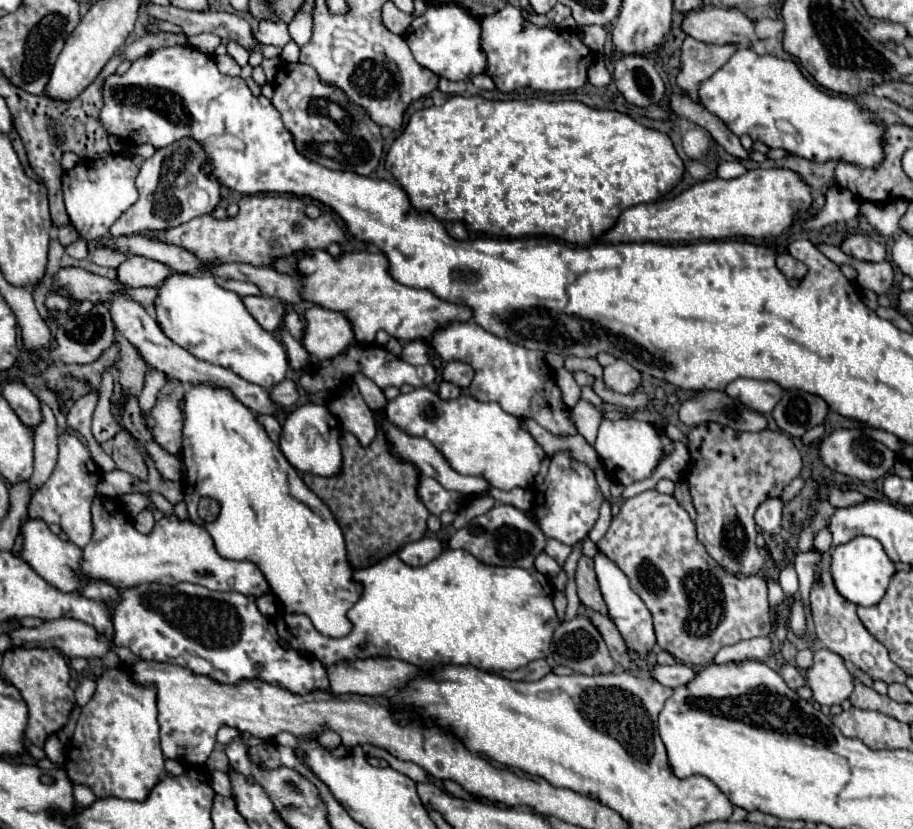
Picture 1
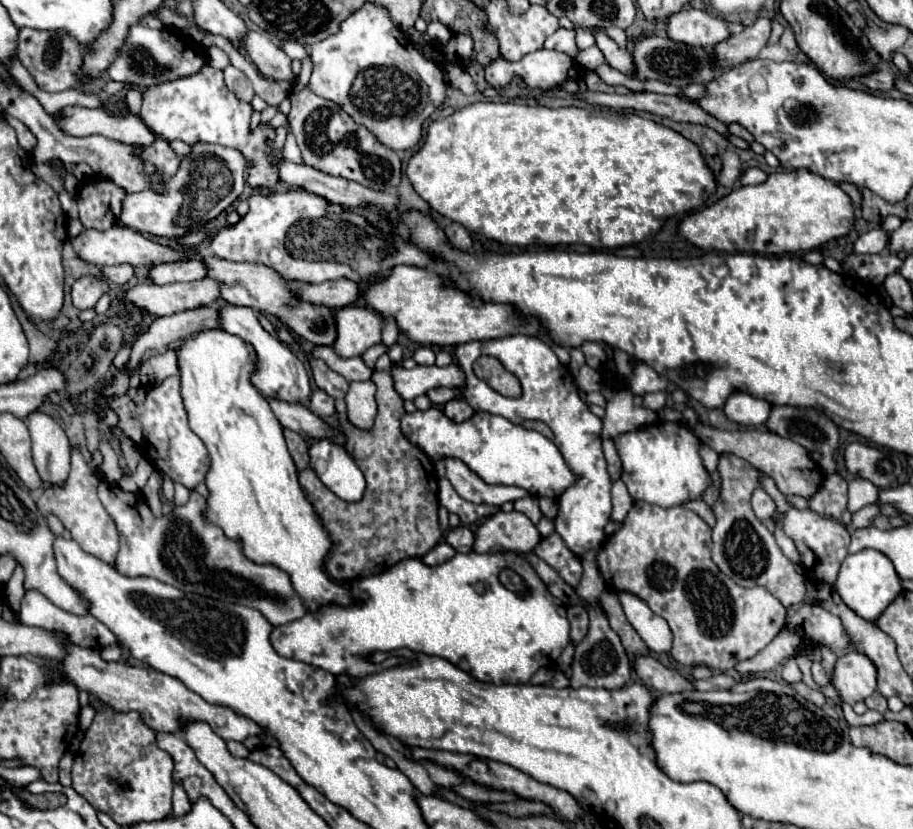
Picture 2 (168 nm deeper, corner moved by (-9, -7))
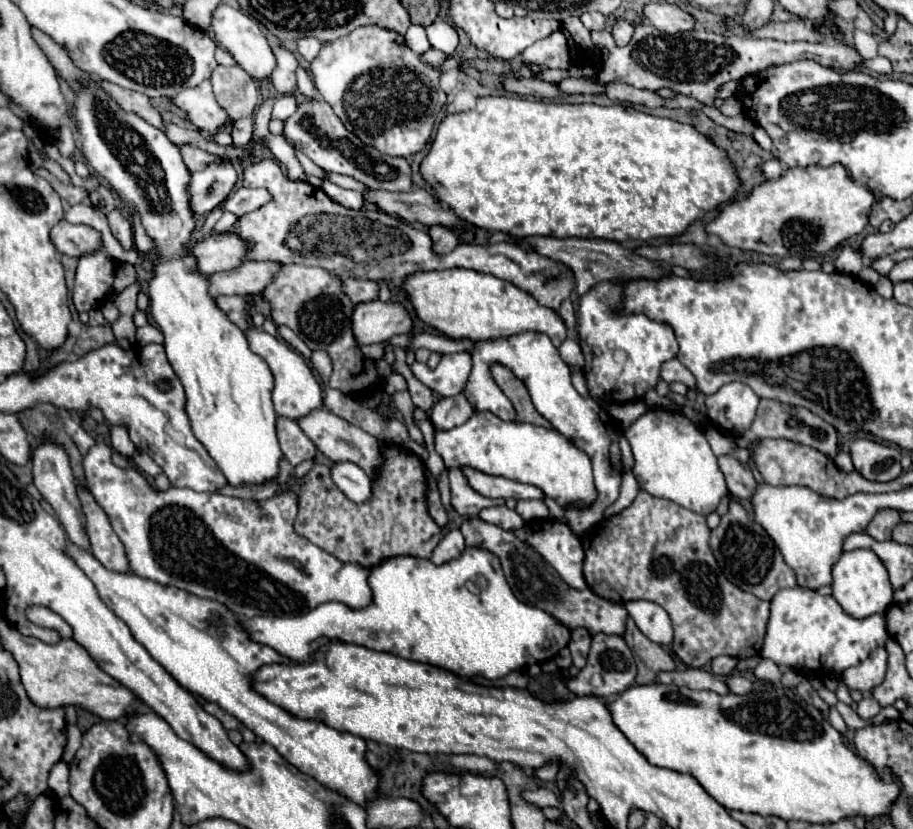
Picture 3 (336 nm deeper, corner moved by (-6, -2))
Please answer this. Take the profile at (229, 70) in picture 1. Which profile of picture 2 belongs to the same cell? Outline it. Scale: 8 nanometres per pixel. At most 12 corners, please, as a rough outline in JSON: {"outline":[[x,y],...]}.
{"outline":[[225,67],[227,87],[245,101],[253,99],[253,85],[249,77]]}

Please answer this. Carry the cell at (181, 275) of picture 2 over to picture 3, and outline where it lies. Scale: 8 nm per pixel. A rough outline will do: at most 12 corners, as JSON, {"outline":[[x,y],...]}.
{"outline":[[236,232],[196,242],[206,276],[238,268],[250,250]]}

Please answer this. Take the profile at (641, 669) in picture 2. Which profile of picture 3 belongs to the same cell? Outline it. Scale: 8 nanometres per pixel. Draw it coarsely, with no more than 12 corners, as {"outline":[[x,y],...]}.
{"outline":[[700,668],[660,672],[658,682],[728,694],[726,682]]}

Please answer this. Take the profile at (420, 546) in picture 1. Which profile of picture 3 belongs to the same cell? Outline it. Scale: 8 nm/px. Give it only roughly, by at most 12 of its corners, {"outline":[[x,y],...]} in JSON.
{"outline":[[454,528],[436,546],[434,564],[458,558],[466,548],[464,536]]}

